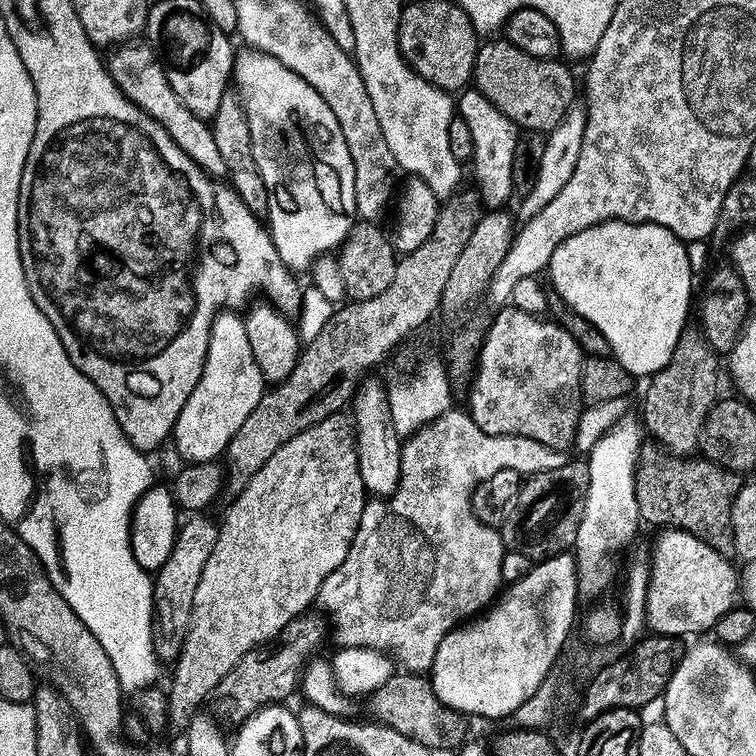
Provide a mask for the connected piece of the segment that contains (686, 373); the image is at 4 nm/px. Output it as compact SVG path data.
M685 327L674 346L674 354L670 362L662 370L652 373L648 393L644 396L644 424L648 432L661 444L661 449L669 448L672 452L696 452L700 442L700 431L704 425L706 414L712 409L718 399L716 393L716 360L718 354L705 338L699 327Z

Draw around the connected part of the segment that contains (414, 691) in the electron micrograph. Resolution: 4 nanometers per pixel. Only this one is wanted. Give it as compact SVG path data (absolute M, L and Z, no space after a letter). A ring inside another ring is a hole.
M412 671L393 674L384 685L370 696L372 712L383 727L402 734L407 740L413 740L429 750L449 748L455 750L469 739L468 724L465 713L456 712L446 706L434 694L434 686L427 675ZM401 674L401 676L399 676ZM465 720L465 721L464 721Z

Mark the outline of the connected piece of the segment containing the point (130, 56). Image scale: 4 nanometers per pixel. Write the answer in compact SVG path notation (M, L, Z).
M126 42L119 45L109 59L106 60L106 69L113 82L119 87L130 102L134 102L144 113L150 114L167 132L174 142L185 152L195 164L209 174L219 173L224 167L222 154L218 154L218 145L214 142L211 127L201 117L195 116L174 94L169 79L166 78L164 67L160 59L147 42Z

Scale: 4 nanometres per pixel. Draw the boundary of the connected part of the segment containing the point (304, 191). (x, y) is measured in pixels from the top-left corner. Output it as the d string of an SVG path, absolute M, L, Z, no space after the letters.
M244 50L234 60L234 88L244 106L244 113L250 126L254 162L262 174L262 182L268 191L266 227L272 238L272 245L278 250L285 268L311 269L317 257L339 249L357 219L354 202L354 162L350 150L346 150L346 138L342 138L342 126L322 102L322 94L310 86L294 70L282 66L266 52Z

